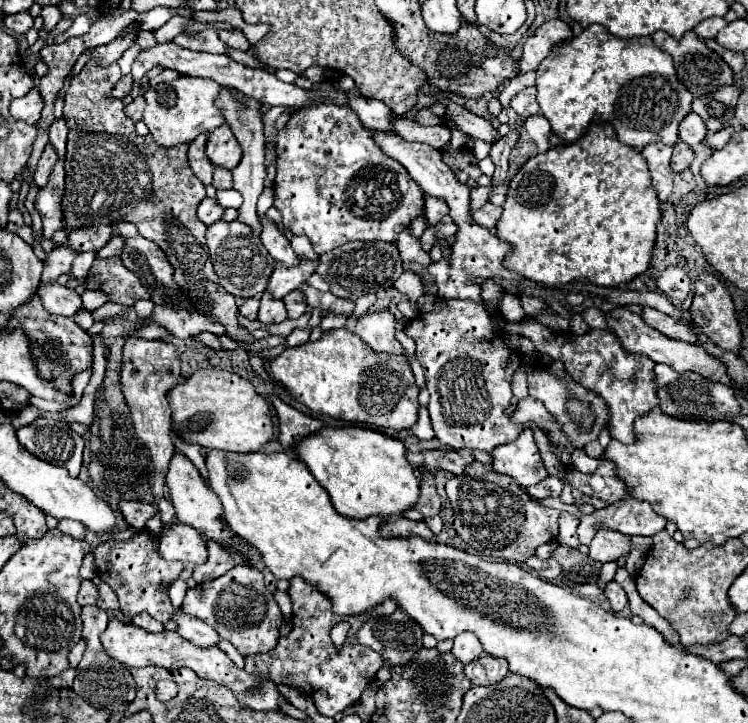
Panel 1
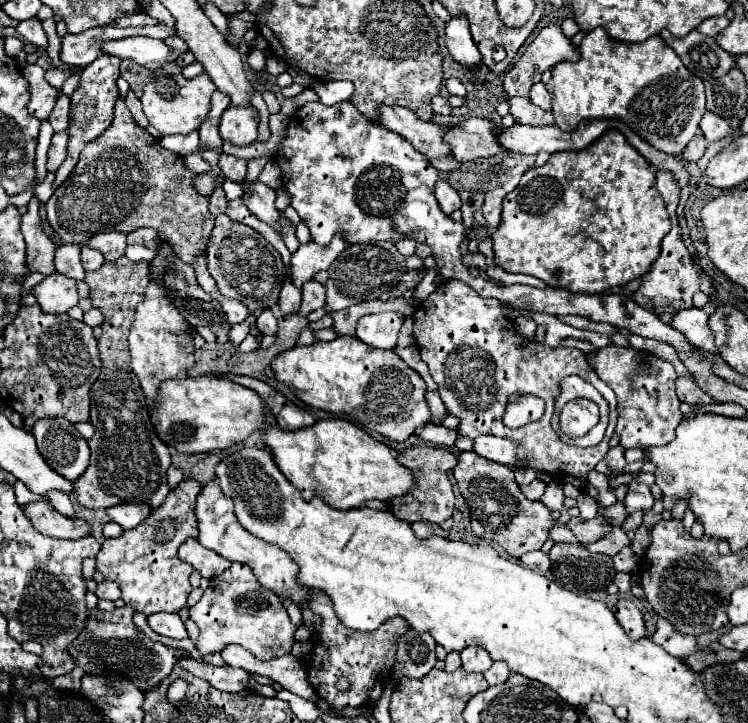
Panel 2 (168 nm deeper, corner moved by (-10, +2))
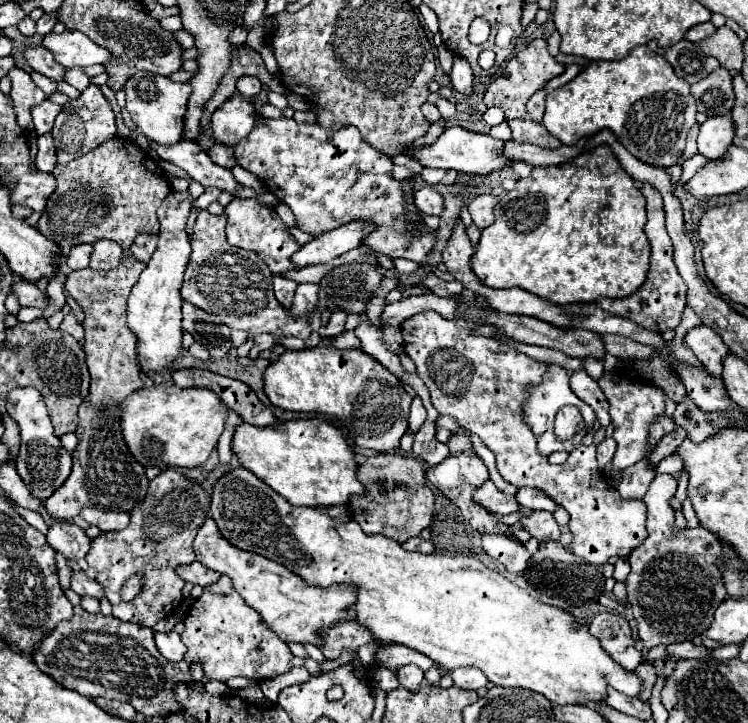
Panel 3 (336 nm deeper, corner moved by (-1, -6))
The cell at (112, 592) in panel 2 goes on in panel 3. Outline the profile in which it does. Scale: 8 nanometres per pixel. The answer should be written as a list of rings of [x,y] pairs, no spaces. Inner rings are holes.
[[[73,571],[73,579],[71,579],[71,589],[79,595],[89,595],[89,597],[95,597],[95,599],[103,599],[105,597],[105,589],[97,583],[97,581],[91,581],[87,579],[87,575],[83,571]]]

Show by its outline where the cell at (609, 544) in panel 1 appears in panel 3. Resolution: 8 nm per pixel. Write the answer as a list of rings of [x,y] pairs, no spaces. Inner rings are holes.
[[[535,511],[529,517],[521,519],[521,525],[525,525],[527,531],[541,543],[561,539],[561,527],[549,511]]]

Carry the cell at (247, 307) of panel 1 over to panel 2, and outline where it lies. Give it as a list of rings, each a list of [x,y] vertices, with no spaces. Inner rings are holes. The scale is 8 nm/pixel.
[[[264,309],[264,311],[258,315],[258,323],[256,323],[256,327],[258,327],[258,331],[260,331],[262,335],[276,335],[278,325],[276,325],[276,317],[274,317],[274,313],[272,313],[270,309]]]

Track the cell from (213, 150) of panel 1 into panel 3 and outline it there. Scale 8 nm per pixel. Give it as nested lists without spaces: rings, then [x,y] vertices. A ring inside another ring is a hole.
[[[235,95],[231,101],[223,103],[211,115],[213,137],[217,143],[233,147],[251,133],[255,121],[257,121],[257,113],[253,103],[241,95]]]

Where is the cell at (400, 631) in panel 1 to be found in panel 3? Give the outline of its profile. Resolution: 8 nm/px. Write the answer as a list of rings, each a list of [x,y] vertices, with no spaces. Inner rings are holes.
[[[403,665],[395,671],[395,675],[397,675],[401,687],[411,689],[411,691],[417,691],[423,681],[423,671],[417,665]]]

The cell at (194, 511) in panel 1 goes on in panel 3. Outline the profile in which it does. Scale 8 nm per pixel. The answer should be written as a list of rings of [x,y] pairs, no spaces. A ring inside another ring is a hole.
[[[207,517],[203,527],[199,529],[193,549],[197,561],[205,567],[229,575],[237,593],[245,599],[249,607],[253,607],[285,643],[313,643],[321,645],[317,631],[321,627],[329,627],[339,619],[353,619],[353,603],[355,603],[355,589],[347,585],[335,585],[331,589],[315,589],[303,585],[303,579],[291,573],[287,567],[243,549],[231,545],[219,531],[213,517]]]

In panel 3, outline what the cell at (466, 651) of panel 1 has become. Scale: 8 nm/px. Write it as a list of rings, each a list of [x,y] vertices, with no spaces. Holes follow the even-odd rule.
[[[457,667],[457,669],[451,671],[451,677],[453,677],[453,683],[457,687],[473,689],[473,691],[477,691],[477,689],[481,689],[481,687],[485,687],[489,683],[487,677],[475,667]]]

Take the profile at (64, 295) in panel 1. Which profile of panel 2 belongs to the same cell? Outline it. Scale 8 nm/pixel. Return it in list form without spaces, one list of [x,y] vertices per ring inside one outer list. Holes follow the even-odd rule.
[[[52,273],[34,285],[34,297],[44,313],[66,313],[70,307],[78,305],[76,281],[60,273]]]

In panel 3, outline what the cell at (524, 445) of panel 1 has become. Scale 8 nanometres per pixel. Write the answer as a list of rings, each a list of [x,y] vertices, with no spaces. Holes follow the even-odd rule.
[[[457,433],[451,435],[449,449],[451,449],[451,453],[463,453],[463,451],[471,451],[471,453],[475,453],[473,443],[469,441],[469,437],[465,437],[465,435],[457,435]]]

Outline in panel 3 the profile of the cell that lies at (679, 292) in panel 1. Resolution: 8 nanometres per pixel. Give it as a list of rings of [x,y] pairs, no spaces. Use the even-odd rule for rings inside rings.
[[[651,185],[641,187],[645,199],[647,199],[647,225],[645,233],[651,241],[651,265],[647,273],[647,281],[629,297],[625,299],[599,299],[599,305],[611,313],[619,313],[621,317],[627,317],[631,321],[637,321],[637,325],[643,325],[645,329],[663,333],[667,329],[675,329],[681,321],[681,311],[685,307],[685,285],[679,277],[679,271],[675,269],[675,263],[671,261],[671,239],[667,237],[665,229],[665,213],[663,213],[663,199],[657,189]]]

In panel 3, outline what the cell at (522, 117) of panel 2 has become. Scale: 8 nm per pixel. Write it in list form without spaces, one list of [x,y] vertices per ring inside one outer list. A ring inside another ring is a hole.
[[[525,117],[525,119],[511,119],[507,123],[509,123],[511,131],[513,131],[513,139],[519,141],[519,143],[533,143],[533,145],[551,147],[551,149],[561,145],[561,141],[555,139],[553,135],[549,135],[549,131],[541,123],[533,121],[529,117]]]

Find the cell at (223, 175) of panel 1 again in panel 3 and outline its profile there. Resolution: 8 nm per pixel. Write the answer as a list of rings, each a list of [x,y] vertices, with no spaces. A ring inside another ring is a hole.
[[[215,143],[209,151],[209,157],[213,163],[225,167],[225,169],[233,169],[235,167],[235,155],[233,155],[233,147],[227,147],[227,145],[221,145],[221,143]]]

